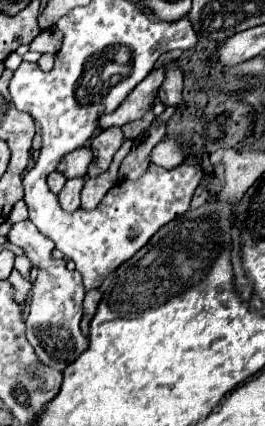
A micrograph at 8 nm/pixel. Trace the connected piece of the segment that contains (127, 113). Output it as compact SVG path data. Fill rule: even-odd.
M163 68L153 70L141 84L137 84L137 88L133 92L129 92L129 98L125 98L121 102L117 112L101 116L97 126L105 130L109 126L123 126L127 122L139 120L151 108L153 98L157 96L157 90L159 90L163 78L165 78L165 70Z

